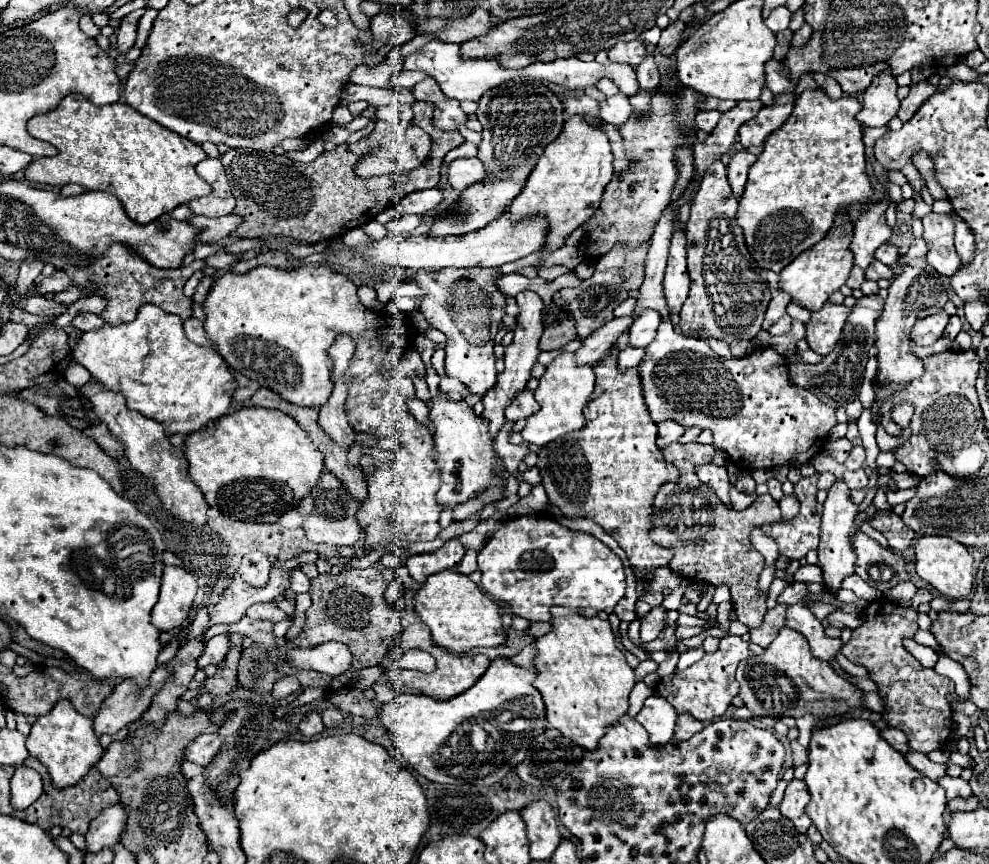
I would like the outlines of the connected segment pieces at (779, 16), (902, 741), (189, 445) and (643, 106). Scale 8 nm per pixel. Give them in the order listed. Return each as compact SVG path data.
M776 7L776 9L770 13L770 17L766 17L766 25L768 25L774 33L778 33L778 31L782 31L782 29L788 27L790 19L792 19L792 11L790 11L788 7Z
M884 729L882 731L882 737L896 749L896 751L900 751L900 753L908 753L910 751L910 747L906 745L906 735L900 731L900 729Z
M244 407L236 413L210 421L196 433L190 433L184 441L184 455L190 463L190 477L202 489L208 505L220 509L222 515L250 523L274 523L282 517L282 513L296 509L302 497L318 485L324 471L322 451L318 451L310 437L306 437L306 431L288 413L264 407Z
M660 83L656 89L652 89L652 91L644 91L644 89L640 89L634 97L630 97L632 111L634 111L634 113L646 113L646 109L650 109L650 97L652 97L660 87L662 87L662 83Z

